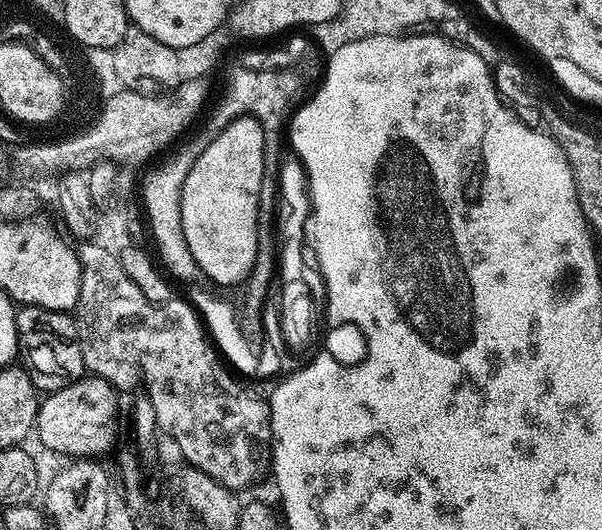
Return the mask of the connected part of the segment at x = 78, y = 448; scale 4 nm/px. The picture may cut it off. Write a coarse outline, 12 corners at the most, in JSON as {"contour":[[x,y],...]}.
{"contour":[[91,374],[40,401],[35,435],[64,458],[116,440],[117,389]]}

